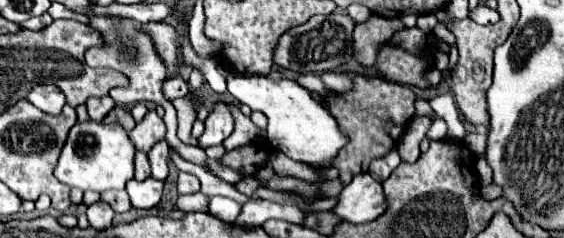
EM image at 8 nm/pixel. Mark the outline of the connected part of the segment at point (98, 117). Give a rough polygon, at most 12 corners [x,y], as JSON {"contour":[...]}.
{"contour":[[111,96],[89,98],[89,118],[101,122],[113,108]]}

